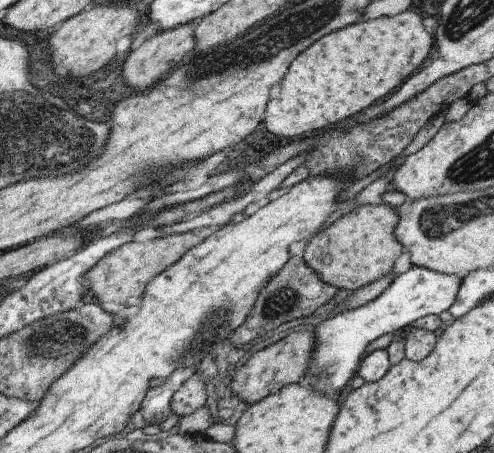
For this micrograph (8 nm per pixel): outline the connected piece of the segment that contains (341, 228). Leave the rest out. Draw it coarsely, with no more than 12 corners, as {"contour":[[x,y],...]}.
{"contour":[[391,204],[358,205],[306,246],[327,284],[357,291],[402,256]]}

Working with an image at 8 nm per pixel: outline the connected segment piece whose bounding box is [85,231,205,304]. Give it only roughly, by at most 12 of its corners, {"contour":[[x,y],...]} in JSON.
{"contour":[[205,239],[130,242],[86,274],[89,299],[125,304]]}

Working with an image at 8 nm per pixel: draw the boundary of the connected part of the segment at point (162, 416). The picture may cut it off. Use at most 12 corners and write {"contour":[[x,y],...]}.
{"contour":[[169,380],[155,382],[141,403],[147,425],[172,413]]}

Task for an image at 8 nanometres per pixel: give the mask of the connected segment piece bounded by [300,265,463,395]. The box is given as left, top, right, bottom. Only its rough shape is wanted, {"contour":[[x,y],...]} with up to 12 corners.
{"contour":[[413,265],[316,326],[300,383],[338,395],[366,347],[456,301],[463,278]]}

